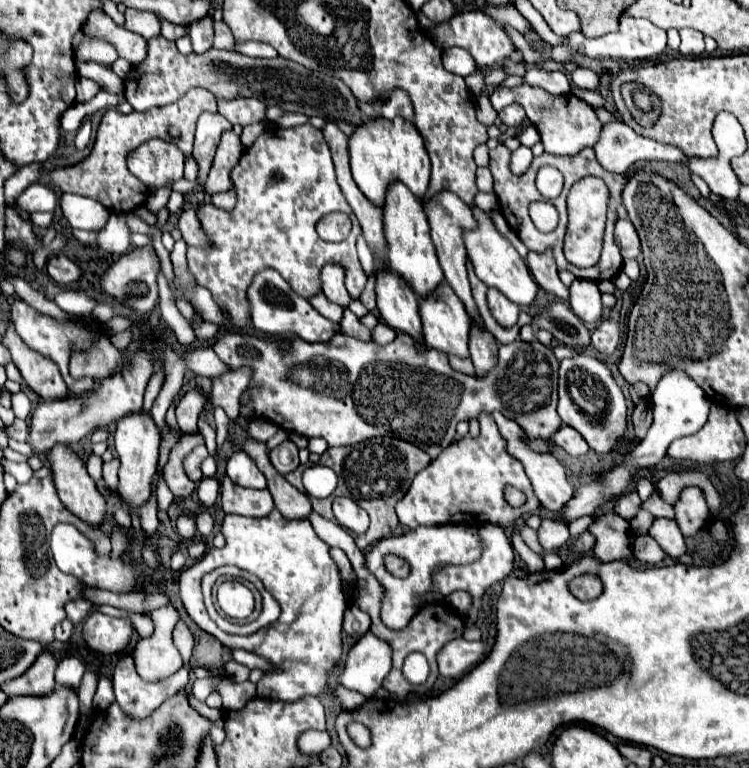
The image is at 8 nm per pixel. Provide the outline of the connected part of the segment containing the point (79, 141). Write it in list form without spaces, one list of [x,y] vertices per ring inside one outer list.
[[[90,120],[83,121],[83,125],[79,127],[77,131],[77,137],[75,137],[75,145],[77,147],[85,147],[89,143],[89,137],[91,137],[92,126]]]

